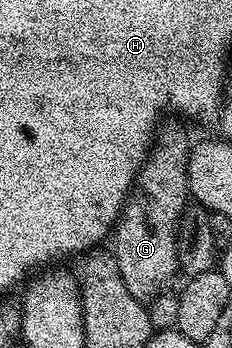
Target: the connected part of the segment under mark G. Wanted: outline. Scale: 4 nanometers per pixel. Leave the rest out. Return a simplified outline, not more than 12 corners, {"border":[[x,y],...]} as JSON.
{"border":[[156,133],[112,233],[131,298],[178,275],[191,140]]}

